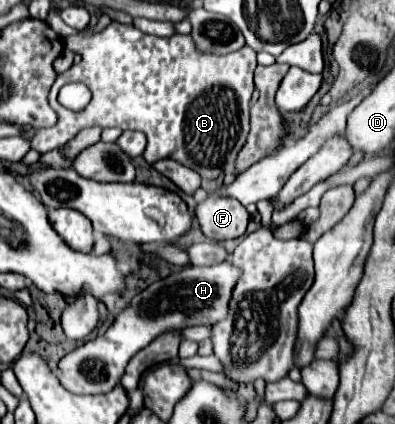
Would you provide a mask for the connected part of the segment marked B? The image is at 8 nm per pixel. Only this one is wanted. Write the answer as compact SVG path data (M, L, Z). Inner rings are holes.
M111 22L105 30L93 36L67 36L65 46L81 54L81 62L59 74L51 86L49 104L57 112L57 124L51 128L35 130L31 138L31 150L43 154L61 148L87 126L117 126L121 130L141 130L147 136L147 150L143 156L149 164L161 158L173 158L197 170L205 180L215 180L223 172L223 164L237 158L249 134L249 100L253 94L253 70L257 64L255 52L249 46L243 46L241 50L225 56L203 54L195 48L191 36L175 34L169 38L157 38L143 34L133 24L121 22ZM69 82L83 82L93 92L89 106L81 112L71 112L57 102L59 88Z

